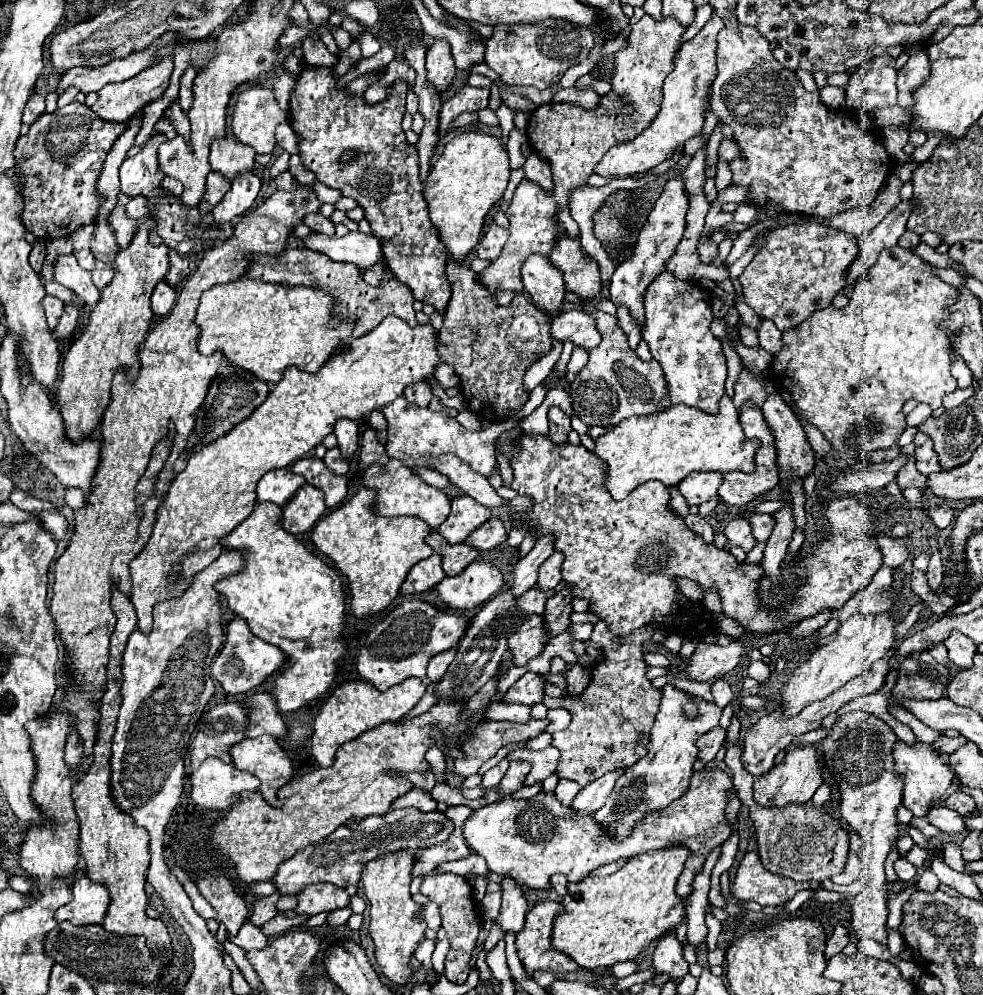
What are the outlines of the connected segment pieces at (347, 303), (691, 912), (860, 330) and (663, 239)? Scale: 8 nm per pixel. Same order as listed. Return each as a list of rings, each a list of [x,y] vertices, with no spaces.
[[[285,249],[281,255],[253,255],[249,257],[249,267],[245,271],[247,279],[263,279],[269,283],[289,283],[289,285],[305,285],[305,287],[321,287],[337,301],[333,309],[333,317],[337,319],[353,319],[353,333],[351,337],[363,337],[369,329],[375,329],[387,315],[401,317],[409,325],[417,325],[415,311],[413,311],[413,295],[409,287],[401,285],[393,273],[387,273],[381,281],[381,287],[369,287],[363,281],[361,269],[353,263],[337,263],[329,261],[323,253],[309,251],[309,249]]]
[[[715,849],[713,855],[707,857],[705,869],[701,875],[697,875],[697,879],[693,883],[693,893],[687,901],[687,939],[695,947],[697,955],[701,949],[705,949],[705,937],[709,933],[709,929],[705,925],[705,909],[709,903],[709,899],[707,899],[709,875],[711,875],[711,869],[713,869],[715,861],[719,859],[719,855],[721,855],[721,849]]]
[[[895,245],[891,249],[883,249],[879,259],[877,259],[877,263],[873,267],[869,267],[861,275],[861,279],[853,287],[853,295],[851,295],[849,305],[845,309],[841,309],[841,311],[815,311],[805,323],[801,323],[801,325],[797,325],[797,327],[793,327],[793,329],[783,333],[783,339],[781,339],[783,341],[783,349],[769,363],[769,371],[771,371],[769,379],[771,379],[773,385],[779,385],[781,389],[789,391],[791,401],[793,401],[793,403],[789,403],[789,407],[793,409],[793,413],[799,419],[803,419],[803,421],[811,423],[813,427],[817,427],[825,435],[825,439],[831,443],[831,451],[827,451],[823,455],[823,461],[829,467],[845,471],[845,469],[869,459],[869,455],[873,451],[879,451],[879,449],[885,451],[891,445],[895,445],[899,441],[901,433],[907,427],[905,415],[901,413],[901,407],[905,405],[905,401],[915,399],[919,403],[927,403],[931,409],[937,409],[937,407],[941,407],[941,397],[957,389],[957,381],[951,377],[951,371],[949,371],[949,367],[951,367],[951,351],[953,351],[949,335],[963,327],[963,315],[961,313],[951,313],[951,315],[945,313],[945,307],[953,305],[955,301],[957,301],[957,291],[955,291],[953,285],[947,285],[939,277],[935,277],[931,273],[931,265],[925,263],[921,257],[917,257],[913,251],[901,249],[899,245]]]
[[[679,175],[679,177],[665,183],[663,193],[659,195],[653,211],[649,213],[649,217],[647,217],[647,221],[645,221],[639,237],[637,237],[637,247],[633,249],[633,257],[623,261],[615,269],[615,275],[613,275],[611,285],[609,285],[611,301],[615,305],[627,305],[631,315],[637,319],[639,325],[643,325],[643,321],[645,321],[645,317],[643,317],[643,295],[645,295],[647,287],[665,269],[665,263],[669,261],[669,257],[675,253],[679,241],[683,239],[687,209],[689,209],[689,199],[685,195],[683,177]]]

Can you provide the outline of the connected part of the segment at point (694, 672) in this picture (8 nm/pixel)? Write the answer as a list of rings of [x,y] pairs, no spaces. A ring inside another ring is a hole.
[[[735,639],[727,647],[717,647],[711,643],[699,643],[693,651],[691,663],[683,669],[689,679],[708,681],[719,673],[729,673],[739,663],[741,655],[745,653],[745,641]]]

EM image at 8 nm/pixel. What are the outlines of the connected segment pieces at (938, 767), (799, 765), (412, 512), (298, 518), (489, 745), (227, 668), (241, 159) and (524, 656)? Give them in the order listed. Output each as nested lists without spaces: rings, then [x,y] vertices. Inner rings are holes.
[[[897,739],[897,743],[893,745],[893,759],[895,759],[895,773],[903,777],[903,805],[913,813],[913,817],[923,817],[929,805],[939,803],[943,799],[945,791],[951,787],[955,773],[949,769],[943,755],[939,755],[929,743],[921,741],[907,745],[905,741]]]
[[[801,745],[801,747],[791,747],[791,749],[795,749],[795,751],[787,751],[785,759],[781,763],[775,763],[771,771],[755,777],[753,793],[755,793],[755,801],[759,805],[783,807],[787,803],[795,803],[795,801],[807,803],[813,797],[813,793],[817,791],[817,787],[823,783],[823,771],[821,771],[817,749],[813,745]]]
[[[389,461],[385,467],[371,465],[363,473],[363,485],[367,489],[377,489],[377,499],[373,503],[373,511],[383,517],[419,517],[423,519],[431,531],[435,531],[449,515],[451,505],[443,491],[423,483],[417,475],[411,473],[401,461]]]
[[[305,485],[297,489],[289,505],[283,505],[283,515],[281,515],[283,529],[287,529],[293,535],[305,533],[315,525],[315,521],[325,513],[325,509],[327,507],[323,491],[315,489],[313,485]]]
[[[495,721],[495,723],[485,723],[477,725],[469,737],[461,737],[461,751],[463,759],[453,761],[453,771],[449,773],[445,769],[443,781],[447,783],[449,775],[459,775],[459,777],[471,777],[477,773],[477,769],[491,759],[501,747],[509,743],[519,743],[537,737],[549,721],[527,721],[527,723],[511,723],[511,721]]]
[[[233,617],[225,629],[225,643],[211,665],[211,675],[223,685],[223,689],[229,695],[245,695],[253,687],[261,685],[269,675],[277,673],[283,663],[285,663],[285,653],[279,647],[273,647],[271,643],[257,639],[249,631],[245,619]]]
[[[221,137],[217,141],[211,141],[209,147],[211,147],[211,155],[209,155],[211,167],[223,173],[229,181],[239,173],[253,169],[255,163],[253,147],[243,145],[231,137]]]
[[[541,615],[527,617],[521,627],[509,635],[507,653],[513,659],[513,665],[525,665],[533,657],[537,657],[545,647],[545,627]]]

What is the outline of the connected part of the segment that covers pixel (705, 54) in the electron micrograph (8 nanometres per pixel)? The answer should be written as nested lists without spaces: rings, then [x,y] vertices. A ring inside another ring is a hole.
[[[713,15],[707,21],[707,25],[697,33],[697,37],[693,37],[691,41],[687,41],[681,47],[681,51],[677,53],[677,57],[673,61],[675,63],[673,71],[663,83],[663,101],[661,101],[661,109],[659,109],[657,117],[633,141],[613,145],[603,155],[603,161],[597,163],[597,169],[595,169],[597,175],[631,177],[637,173],[645,173],[645,171],[657,167],[659,163],[663,163],[677,145],[683,145],[687,139],[701,133],[703,119],[705,119],[705,107],[707,107],[707,91],[709,91],[709,85],[713,83],[713,77],[717,75],[717,67],[715,67],[717,41],[715,41],[715,37],[721,29],[723,29],[721,19],[717,15]]]

